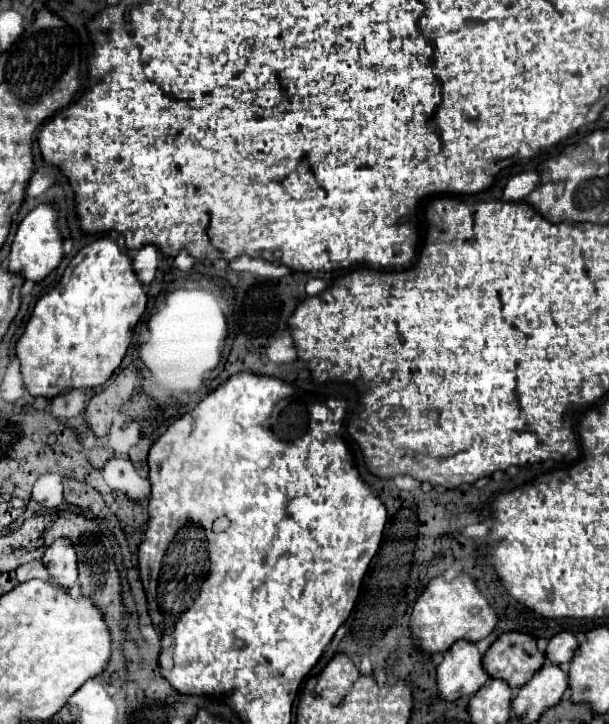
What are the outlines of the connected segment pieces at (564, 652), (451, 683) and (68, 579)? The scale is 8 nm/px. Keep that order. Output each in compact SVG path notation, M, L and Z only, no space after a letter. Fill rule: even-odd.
M561 631L549 641L549 647L545 653L547 653L547 659L551 663L563 665L563 663L569 663L573 659L577 649L579 649L577 637L571 631Z
M457 641L437 665L437 685L443 699L455 701L463 695L475 695L487 681L489 673L483 667L483 653L477 643Z
M57 539L47 547L43 563L49 569L51 577L65 589L71 589L77 581L77 553L69 539Z

